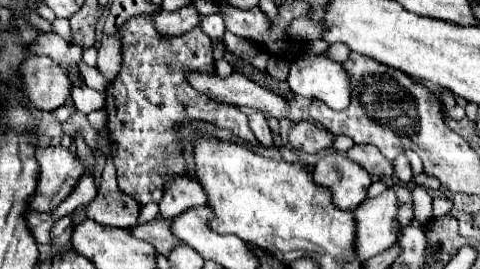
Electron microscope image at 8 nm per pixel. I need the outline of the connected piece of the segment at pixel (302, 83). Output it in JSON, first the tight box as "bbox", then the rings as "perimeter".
{"bbox":[287,53,351,111],"perimeter":[[[301,53],[291,63],[287,83],[295,95],[317,98],[337,111],[349,107],[351,75],[347,75],[347,69],[331,57]]]}

